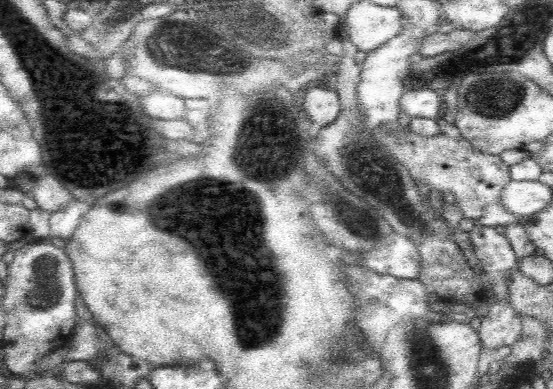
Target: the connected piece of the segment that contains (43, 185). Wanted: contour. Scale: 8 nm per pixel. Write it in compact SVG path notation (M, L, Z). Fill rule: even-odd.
M48 174L35 179L30 194L37 202L38 207L51 213L62 210L76 201L58 179Z

